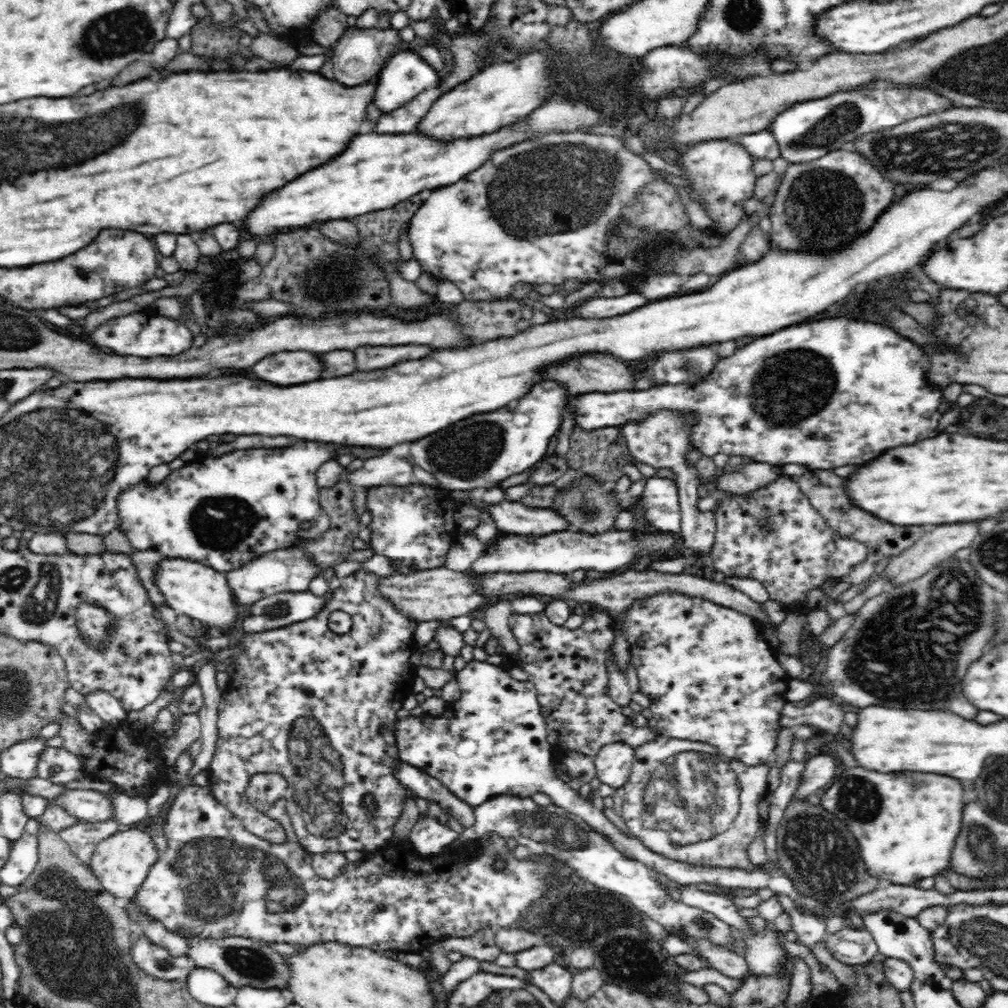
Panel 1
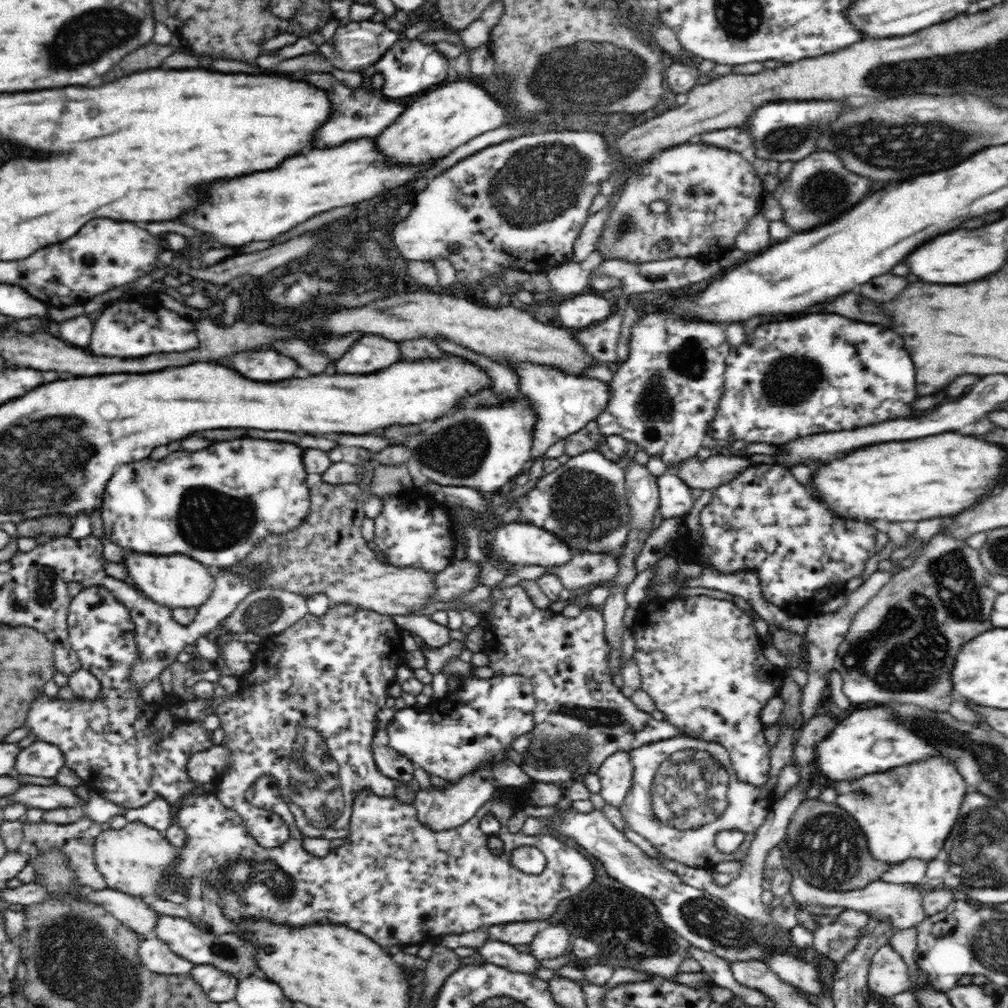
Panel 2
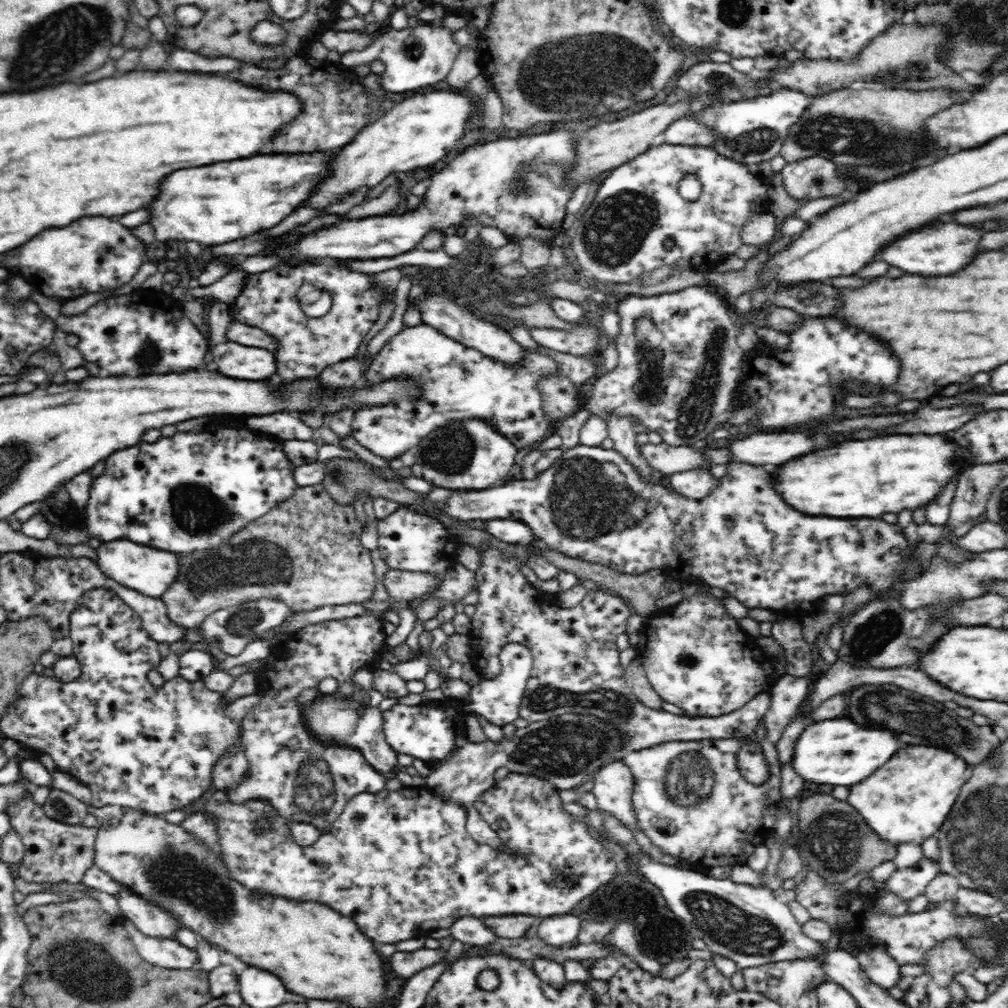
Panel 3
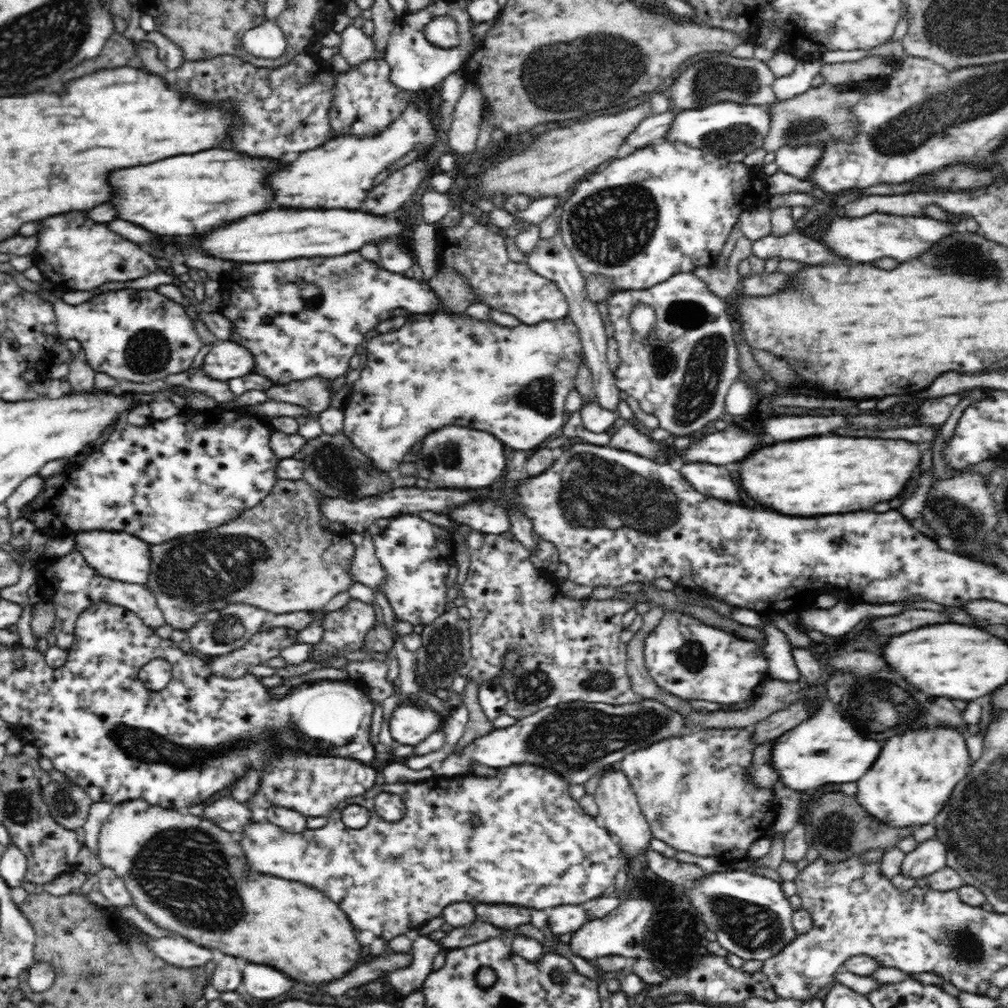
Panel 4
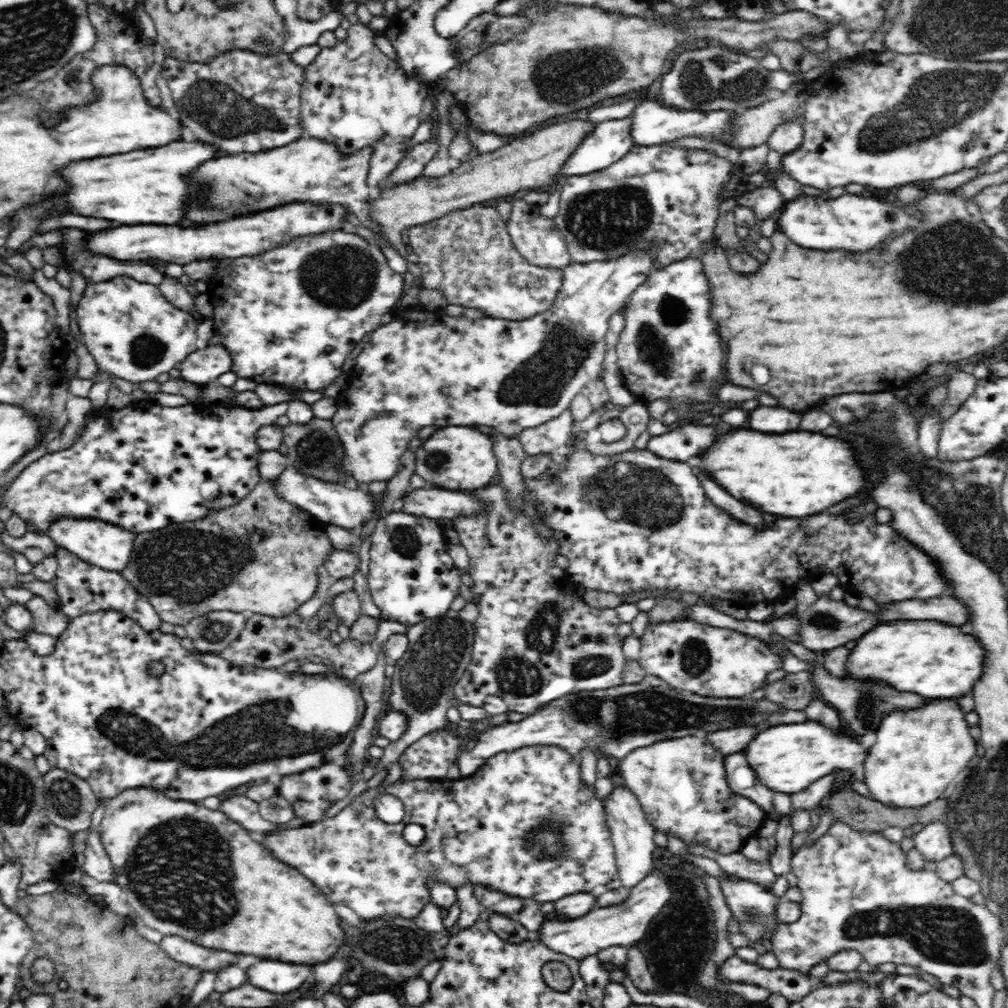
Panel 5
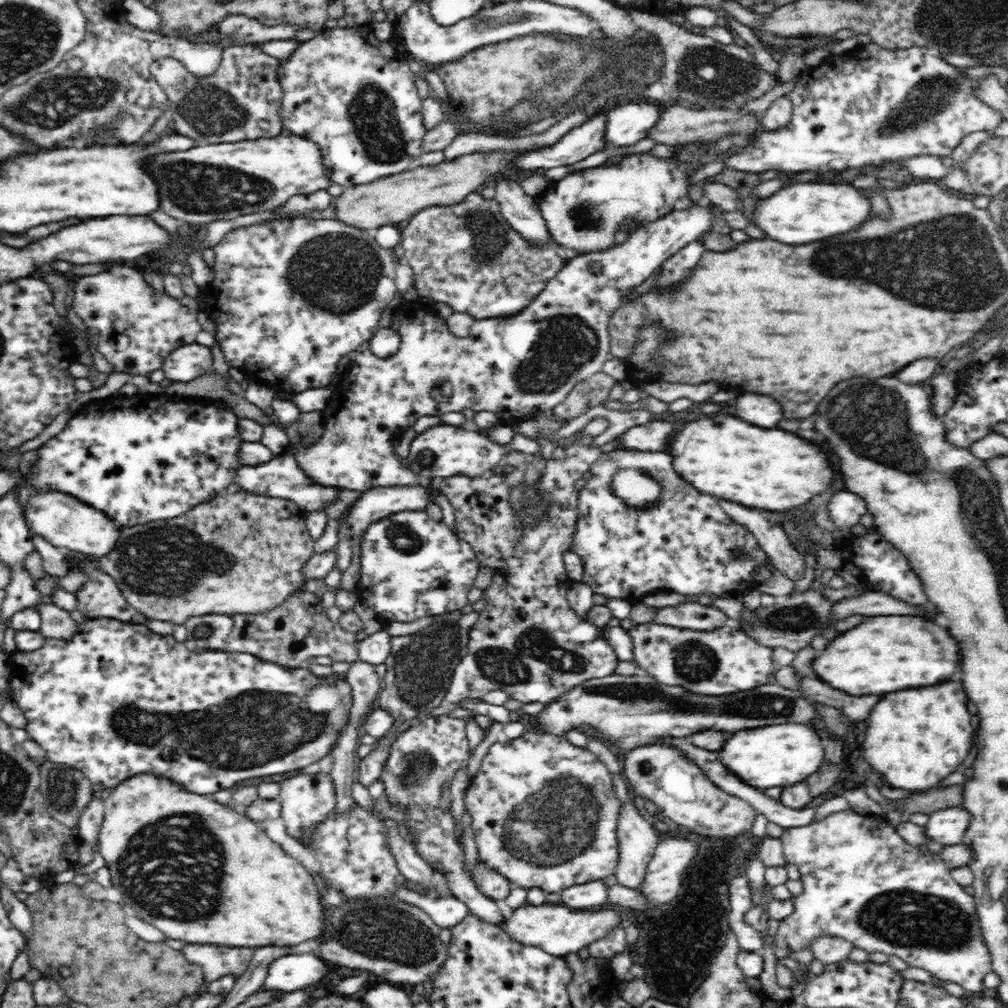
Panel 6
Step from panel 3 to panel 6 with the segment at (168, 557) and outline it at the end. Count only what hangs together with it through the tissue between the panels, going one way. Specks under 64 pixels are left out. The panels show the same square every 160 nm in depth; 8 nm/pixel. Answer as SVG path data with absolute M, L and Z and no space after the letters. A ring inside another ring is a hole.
M60 492L32 493L26 502L26 520L31 533L44 537L52 546L82 553L90 559L108 556L117 546L121 530L99 509L83 504L80 500Z

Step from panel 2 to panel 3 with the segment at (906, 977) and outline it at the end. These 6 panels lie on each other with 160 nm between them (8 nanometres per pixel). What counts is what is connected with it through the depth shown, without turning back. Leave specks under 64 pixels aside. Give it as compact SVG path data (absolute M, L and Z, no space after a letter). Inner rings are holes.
M873 948L857 956L858 963L871 982L877 986L890 988L898 986L901 978L900 964L883 948Z

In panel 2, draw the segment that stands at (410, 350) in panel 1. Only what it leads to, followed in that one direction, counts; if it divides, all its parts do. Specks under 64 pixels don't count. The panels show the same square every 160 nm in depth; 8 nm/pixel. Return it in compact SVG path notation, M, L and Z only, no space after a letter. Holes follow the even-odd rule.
M378 335L360 338L336 365L340 374L373 373L401 360L401 350L397 342Z

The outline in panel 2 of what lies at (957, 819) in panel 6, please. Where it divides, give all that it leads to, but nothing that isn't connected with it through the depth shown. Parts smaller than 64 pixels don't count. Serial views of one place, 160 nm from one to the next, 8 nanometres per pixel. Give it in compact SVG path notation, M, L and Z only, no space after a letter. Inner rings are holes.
M794 876L788 890L798 908L806 906L820 906L822 908L840 907L842 910L855 910L865 912L868 918L872 917L884 923L890 923L895 932L903 931L914 927L919 927L919 924L927 917L924 914L922 898L923 891L917 884L892 884L888 881L880 880L868 884L864 888L848 891L848 892L830 892L820 890L806 883L802 877Z

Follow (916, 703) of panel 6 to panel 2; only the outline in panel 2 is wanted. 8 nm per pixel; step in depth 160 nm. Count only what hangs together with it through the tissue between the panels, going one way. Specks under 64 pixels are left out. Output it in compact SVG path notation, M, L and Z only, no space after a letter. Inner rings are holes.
M940 758L926 762L924 766L900 766L888 772L860 776L860 780L836 782L833 787L836 793L834 805L856 819L864 830L871 855L888 866L908 859L928 863L943 857L945 840L952 824L956 824L966 794L966 782L958 770Z

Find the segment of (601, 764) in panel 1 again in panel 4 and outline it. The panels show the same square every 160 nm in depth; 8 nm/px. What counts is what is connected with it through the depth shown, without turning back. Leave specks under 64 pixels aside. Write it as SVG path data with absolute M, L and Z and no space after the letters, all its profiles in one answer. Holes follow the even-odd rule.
M618 767L616 770L608 772L605 770L600 780L598 780L596 790L593 792L593 799L598 806L598 816L600 816L600 819L605 824L605 828L618 839L618 843L622 846L624 863L624 856L632 858L632 862L637 860L638 855L649 848L649 842L653 836L628 777Z

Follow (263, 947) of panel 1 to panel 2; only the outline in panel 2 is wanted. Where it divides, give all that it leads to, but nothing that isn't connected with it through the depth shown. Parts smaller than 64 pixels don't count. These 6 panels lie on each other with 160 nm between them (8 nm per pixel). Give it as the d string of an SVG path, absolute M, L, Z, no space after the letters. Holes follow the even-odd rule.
M162 915L158 919L154 936L164 941L172 952L184 957L192 964L212 965L234 976L237 980L256 976L258 968L256 968L257 960L255 958L252 960L252 944L244 944L244 940L238 939L232 933L217 935L210 930L200 929L188 919Z

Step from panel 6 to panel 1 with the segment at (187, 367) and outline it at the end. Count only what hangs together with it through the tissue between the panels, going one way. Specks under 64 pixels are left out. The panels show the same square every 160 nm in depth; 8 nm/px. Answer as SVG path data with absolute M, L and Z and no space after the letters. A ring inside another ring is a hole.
M278 352L259 360L254 374L274 384L304 384L304 380L322 378L322 362L312 352Z

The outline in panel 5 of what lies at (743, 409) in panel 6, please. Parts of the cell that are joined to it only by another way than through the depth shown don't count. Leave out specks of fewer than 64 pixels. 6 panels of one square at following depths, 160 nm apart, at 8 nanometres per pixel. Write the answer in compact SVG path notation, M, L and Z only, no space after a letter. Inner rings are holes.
M760 406L750 411L750 428L758 432L768 434L782 434L782 432L794 432L800 426L800 414L790 412L786 408L766 408Z

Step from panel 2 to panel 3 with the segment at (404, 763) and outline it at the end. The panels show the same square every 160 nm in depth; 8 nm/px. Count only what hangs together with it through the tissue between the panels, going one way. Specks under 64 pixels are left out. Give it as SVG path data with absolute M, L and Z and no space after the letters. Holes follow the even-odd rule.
M338 692L332 695L316 696L310 706L304 710L305 726L314 738L320 743L332 742L334 746L356 748L368 763L380 773L390 773L402 769L398 755L385 739L383 731L383 711L371 705L362 705L351 698L339 696Z

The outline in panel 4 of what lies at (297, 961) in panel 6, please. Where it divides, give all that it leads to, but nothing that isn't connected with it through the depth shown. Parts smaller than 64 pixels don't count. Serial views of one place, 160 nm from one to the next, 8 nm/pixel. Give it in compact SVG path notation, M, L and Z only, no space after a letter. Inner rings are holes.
M248 964L244 971L241 991L247 998L264 1003L274 1002L286 996L288 986L292 988L292 980L278 972L276 968L268 968L262 964Z

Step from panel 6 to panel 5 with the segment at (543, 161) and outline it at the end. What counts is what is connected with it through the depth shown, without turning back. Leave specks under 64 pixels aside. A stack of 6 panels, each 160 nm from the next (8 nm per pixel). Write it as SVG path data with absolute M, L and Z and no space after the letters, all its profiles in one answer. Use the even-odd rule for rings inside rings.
M633 117L599 122L582 146L565 162L562 174L580 176L598 172L620 160L636 146L633 137Z

